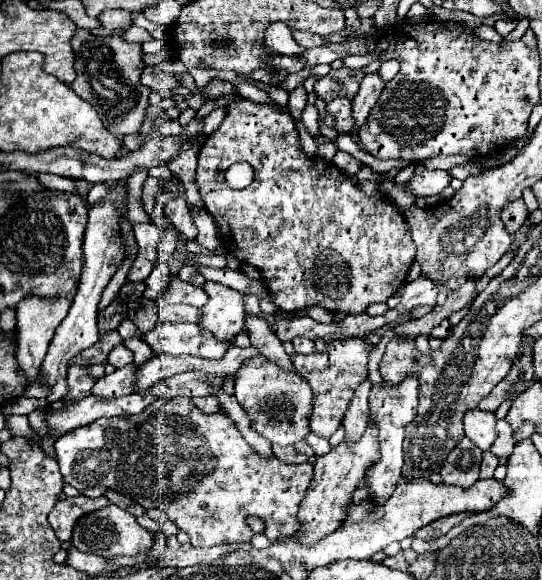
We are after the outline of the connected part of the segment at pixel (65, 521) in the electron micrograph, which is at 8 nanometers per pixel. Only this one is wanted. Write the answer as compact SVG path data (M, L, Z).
M87 496L65 498L65 500L57 502L57 506L49 512L49 524L61 542L71 540L71 532L73 532L77 518L81 518L81 514L99 510L107 504L109 504L109 500L105 496L99 496L99 498L87 498Z

